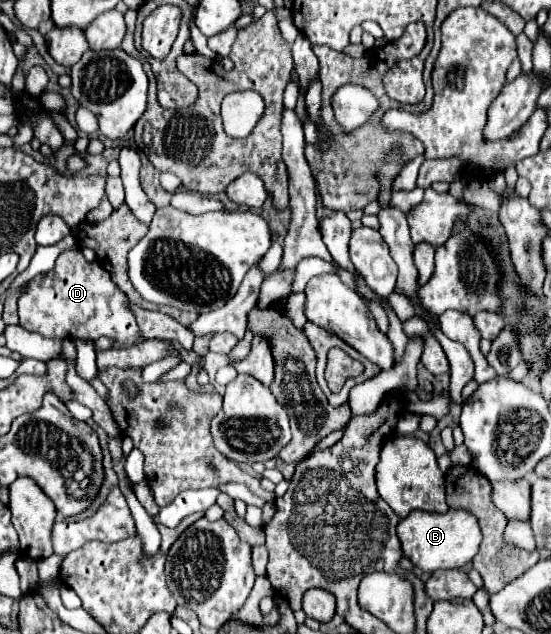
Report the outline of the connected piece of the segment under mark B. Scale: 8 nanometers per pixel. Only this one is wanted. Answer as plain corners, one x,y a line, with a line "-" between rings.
412,511
398,523
398,539
402,543
404,557
408,557
418,569
434,573
438,569
462,569
478,553
482,533
478,521
468,511
448,511
444,515
428,511

